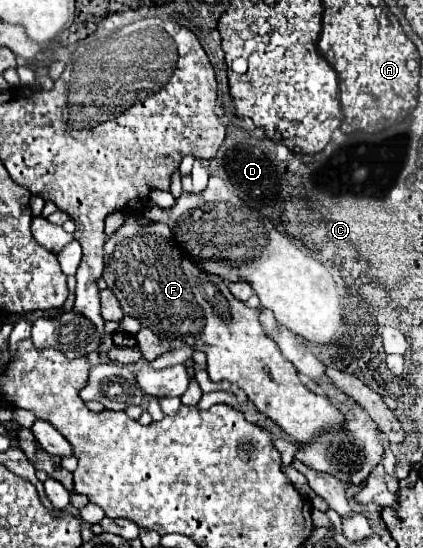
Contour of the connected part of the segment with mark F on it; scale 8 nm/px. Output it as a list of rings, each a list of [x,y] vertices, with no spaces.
[[[126,215],[122,229],[104,245],[106,267],[102,279],[118,295],[122,309],[156,335],[182,335],[194,349],[204,351],[210,379],[226,379],[238,385],[256,409],[270,417],[290,439],[310,443],[314,435],[322,435],[330,427],[342,427],[340,409],[326,395],[316,395],[304,387],[294,365],[266,337],[259,321],[260,311],[236,301],[218,275],[204,273],[188,261],[172,241],[168,225],[150,223],[142,227],[138,219]]]

